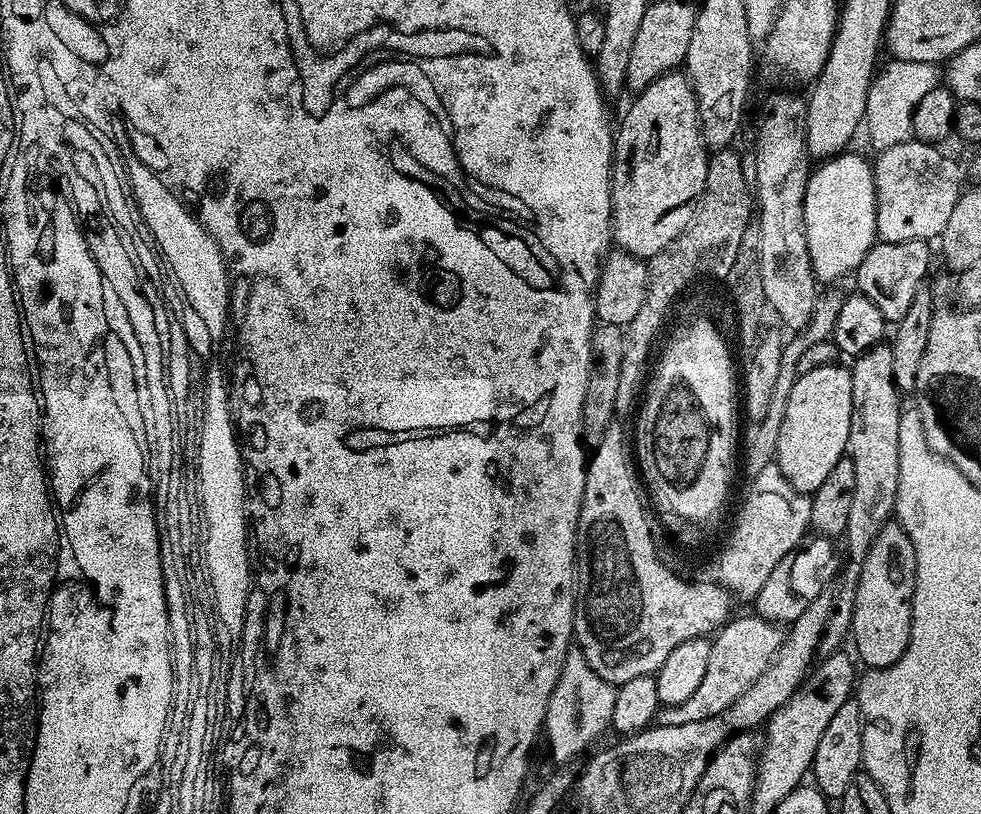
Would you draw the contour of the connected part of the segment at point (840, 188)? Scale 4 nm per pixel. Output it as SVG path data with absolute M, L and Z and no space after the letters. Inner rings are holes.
M843 151L839 156L829 156L811 169L804 199L804 225L808 235L810 262L817 281L836 282L839 276L855 273L856 267L866 258L866 254L877 243L874 231L874 187L876 174L871 163L864 164L858 153Z

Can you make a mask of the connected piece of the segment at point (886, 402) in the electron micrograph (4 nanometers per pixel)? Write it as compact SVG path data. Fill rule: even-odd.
M887 343L868 348L851 361L852 413L847 455L854 462L854 503L850 506L850 522L844 531L842 543L848 547L848 556L838 572L840 589L834 592L834 607L826 622L819 651L827 654L841 647L852 631L854 598L860 577L860 563L866 558L874 538L893 519L898 494L898 422L902 411L902 393L894 382L894 354Z

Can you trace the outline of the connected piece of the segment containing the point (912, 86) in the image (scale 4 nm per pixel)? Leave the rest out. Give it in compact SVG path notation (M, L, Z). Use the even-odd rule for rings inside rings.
M895 58L889 61L885 68L883 65L872 77L872 85L866 98L864 124L866 132L868 128L868 140L876 150L898 146L902 142L913 139L914 110L918 110L918 102L922 102L924 95L930 94L930 90L938 87L937 65Z

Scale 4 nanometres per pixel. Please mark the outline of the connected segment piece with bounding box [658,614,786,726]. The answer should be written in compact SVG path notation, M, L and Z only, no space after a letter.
M737 615L729 619L723 628L715 633L710 650L710 662L706 674L698 685L698 690L681 704L669 704L661 707L658 713L659 723L666 726L682 726L686 722L702 722L715 716L724 716L732 705L770 666L780 644L786 639L785 633L771 620L764 620L758 615Z

